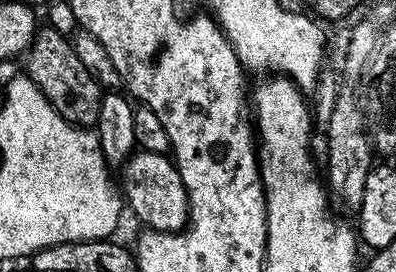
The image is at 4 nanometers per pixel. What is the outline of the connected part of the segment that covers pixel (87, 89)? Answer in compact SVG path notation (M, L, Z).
M51 28L39 29L34 43L24 55L25 73L40 88L42 95L62 119L79 128L94 128L98 125L103 89L88 73L88 68L76 56L73 41Z

